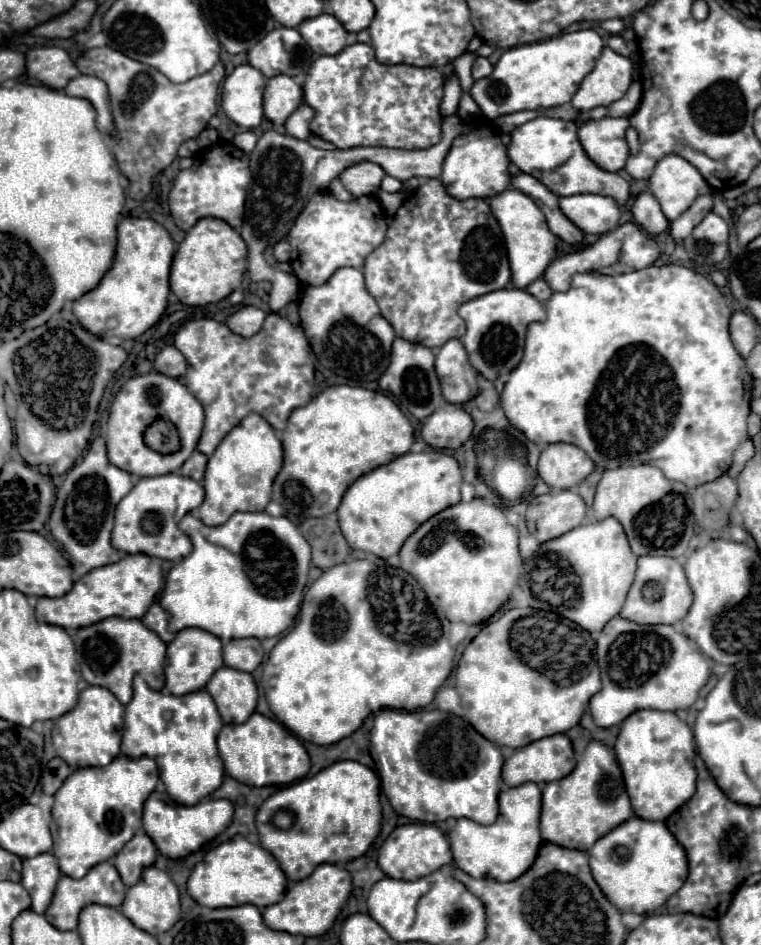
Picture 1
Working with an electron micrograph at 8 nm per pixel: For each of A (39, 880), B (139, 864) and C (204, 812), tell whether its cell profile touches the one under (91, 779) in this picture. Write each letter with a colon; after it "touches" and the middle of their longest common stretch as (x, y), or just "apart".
A: touches (57, 863)
B: touches (124, 845)
C: touches (142, 811)

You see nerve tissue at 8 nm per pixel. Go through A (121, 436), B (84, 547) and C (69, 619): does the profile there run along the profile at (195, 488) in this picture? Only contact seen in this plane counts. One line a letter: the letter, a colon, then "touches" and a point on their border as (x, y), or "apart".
A: touches (158, 475)
B: touches (114, 523)
C: touches (144, 554)

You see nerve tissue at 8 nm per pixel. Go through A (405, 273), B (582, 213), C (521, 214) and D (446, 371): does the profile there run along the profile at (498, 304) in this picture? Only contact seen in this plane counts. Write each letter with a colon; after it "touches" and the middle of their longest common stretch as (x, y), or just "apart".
A: touches (473, 299)
B: apart
C: touches (517, 287)
D: touches (468, 358)

